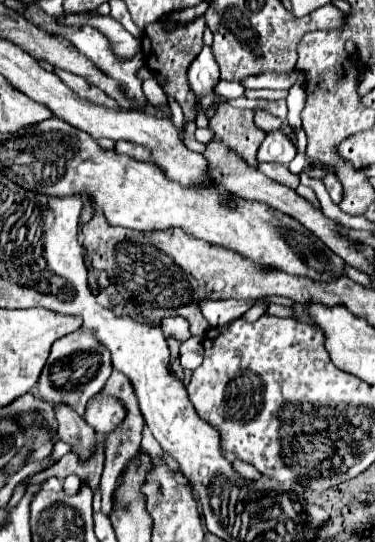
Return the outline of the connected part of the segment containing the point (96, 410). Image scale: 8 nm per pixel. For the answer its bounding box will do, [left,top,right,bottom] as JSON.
[85,397,125,435]

